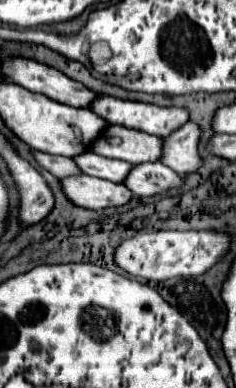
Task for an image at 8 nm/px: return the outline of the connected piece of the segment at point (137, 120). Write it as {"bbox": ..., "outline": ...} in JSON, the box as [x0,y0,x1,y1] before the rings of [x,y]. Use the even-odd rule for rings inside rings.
{"bbox":[89,95,189,137],"outline":[[[97,95],[89,109],[111,125],[117,123],[159,137],[167,137],[171,129],[177,129],[189,121],[187,109],[181,107],[159,107],[151,103],[123,101],[109,95]]]}

